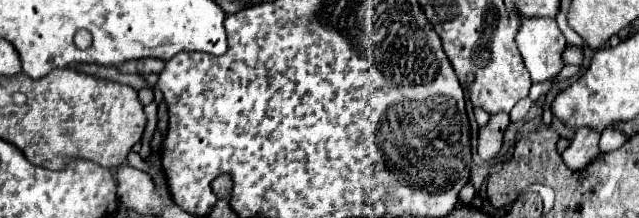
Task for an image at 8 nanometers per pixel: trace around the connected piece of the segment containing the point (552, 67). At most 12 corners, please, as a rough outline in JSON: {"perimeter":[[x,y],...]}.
{"perimeter":[[525,19],[515,41],[533,83],[559,75],[567,41],[553,19]]}

